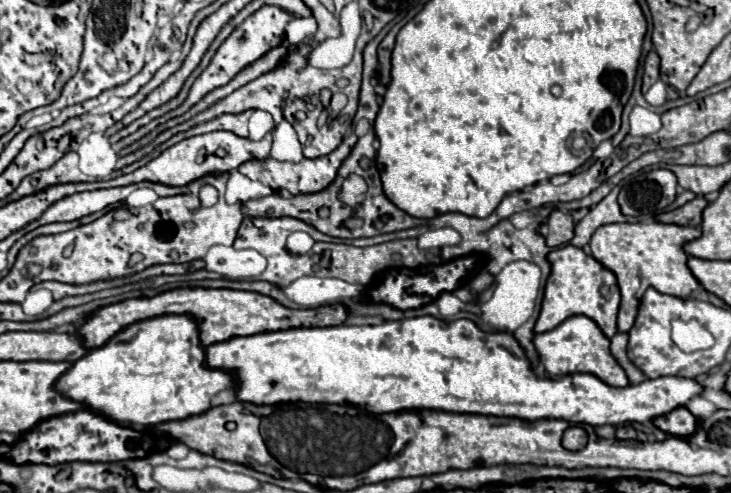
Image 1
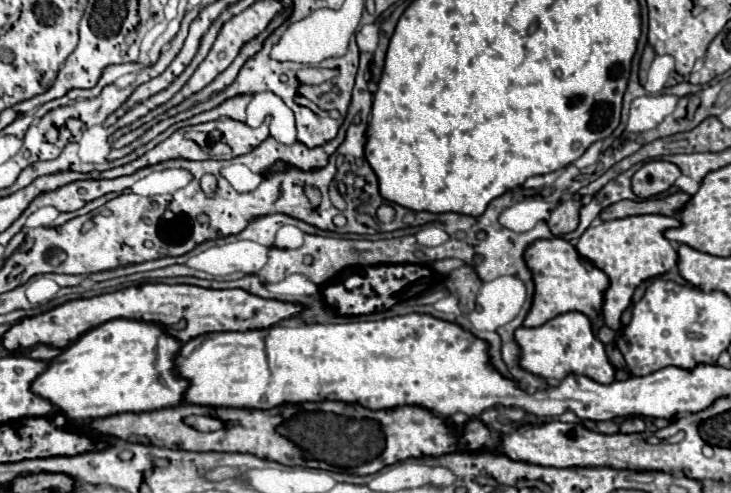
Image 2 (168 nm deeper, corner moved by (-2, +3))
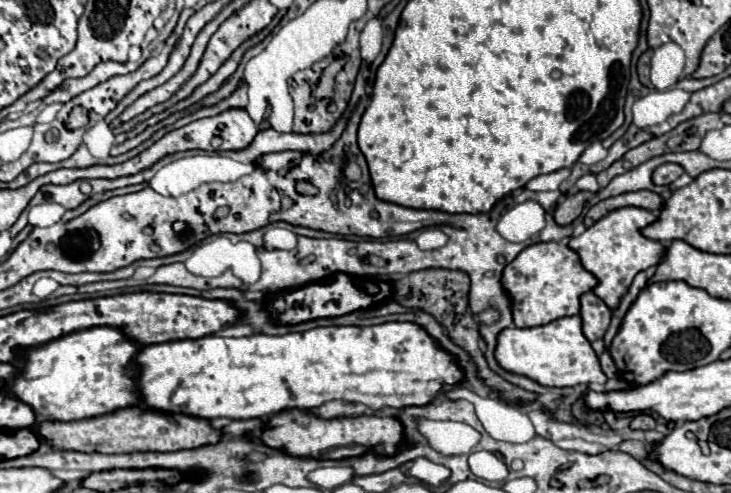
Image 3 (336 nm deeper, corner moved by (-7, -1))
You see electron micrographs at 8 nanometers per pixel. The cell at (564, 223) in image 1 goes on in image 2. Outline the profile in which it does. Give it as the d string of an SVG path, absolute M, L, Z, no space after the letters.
M570 199L570 201L562 201L548 219L548 227L552 231L552 235L560 237L564 233L572 233L578 227L578 211L580 211L582 203L578 199Z

